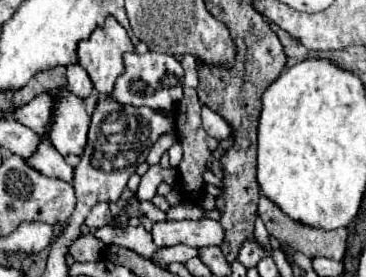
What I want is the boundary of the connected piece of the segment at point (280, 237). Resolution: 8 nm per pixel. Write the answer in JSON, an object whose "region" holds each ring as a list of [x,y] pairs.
{"region":[[[265,195],[259,197],[259,217],[263,219],[269,235],[281,243],[289,243],[293,249],[301,251],[307,257],[327,257],[341,261],[347,247],[347,229],[339,227],[337,231],[317,231],[317,227],[301,227],[293,223],[271,199]]]}

